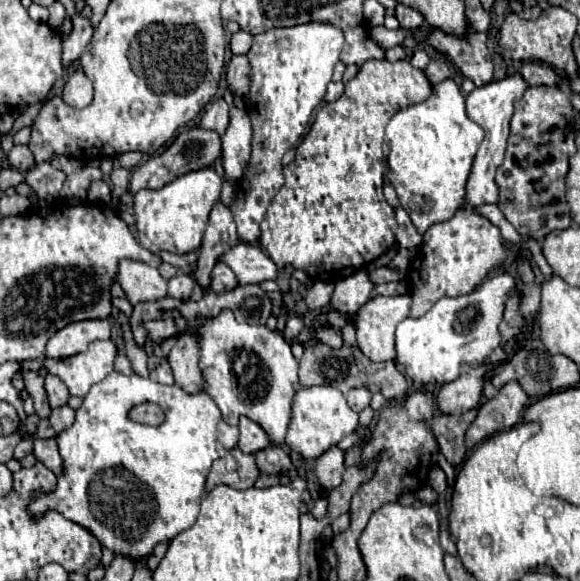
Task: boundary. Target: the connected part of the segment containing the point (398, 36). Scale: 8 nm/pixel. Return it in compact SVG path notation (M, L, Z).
M374 27L374 29L370 31L370 37L372 37L382 49L390 49L390 47L402 45L402 41L404 41L406 37L410 37L410 35L414 35L414 33L412 33L410 29L402 29L402 27L394 29L394 31L390 31L390 29L386 29L386 27Z

